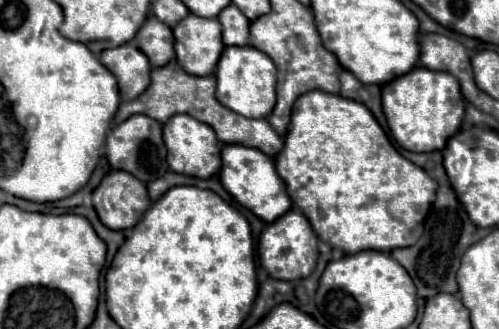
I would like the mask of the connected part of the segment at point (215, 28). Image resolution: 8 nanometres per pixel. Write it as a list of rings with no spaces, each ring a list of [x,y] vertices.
[[[185,16],[173,30],[177,62],[189,74],[213,74],[225,48],[221,40],[221,24],[217,18]]]

